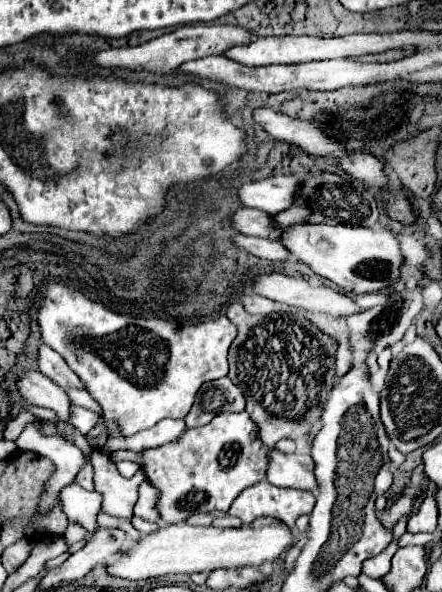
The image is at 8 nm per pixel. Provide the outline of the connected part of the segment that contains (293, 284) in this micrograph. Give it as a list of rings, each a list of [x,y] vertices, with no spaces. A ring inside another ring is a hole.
[[[282,273],[260,275],[254,283],[254,289],[258,295],[264,295],[268,299],[274,299],[292,307],[300,307],[312,313],[348,317],[348,315],[364,311],[354,301],[354,297],[348,297],[330,287],[312,287],[302,277],[288,277]]]

